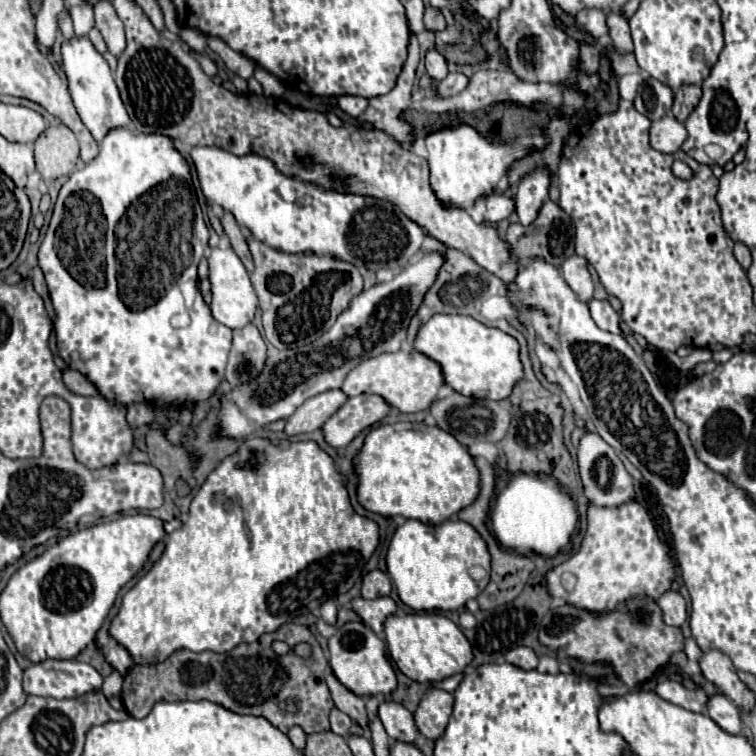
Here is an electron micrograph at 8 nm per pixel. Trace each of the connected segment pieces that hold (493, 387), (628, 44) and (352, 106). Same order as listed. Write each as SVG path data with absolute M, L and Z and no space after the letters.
M435 314L421 326L413 346L415 350L439 362L443 368L445 384L463 396L503 400L511 396L513 386L523 378L519 342L503 330L485 326L471 316Z
M621 12L607 14L607 28L609 28L609 36L611 36L611 42L613 42L615 50L625 50L625 52L633 50L631 30L629 30L627 18L623 18Z
M339 96L337 100L339 100L339 108L353 118L361 116L361 112L367 108L367 100L361 96Z

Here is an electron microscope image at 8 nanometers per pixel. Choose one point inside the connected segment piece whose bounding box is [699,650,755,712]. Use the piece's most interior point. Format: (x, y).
(717, 668)

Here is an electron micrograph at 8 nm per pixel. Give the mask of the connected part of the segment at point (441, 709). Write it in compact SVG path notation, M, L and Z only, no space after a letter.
M429 690L427 696L419 702L415 710L415 726L417 730L431 740L443 736L447 728L447 720L453 710L453 694L445 690Z

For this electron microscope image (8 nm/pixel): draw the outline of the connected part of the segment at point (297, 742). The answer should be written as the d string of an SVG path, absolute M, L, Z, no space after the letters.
M293 726L293 728L287 732L287 736L291 738L291 742L293 742L295 748L299 748L299 750L305 748L305 738L307 738L307 734L301 730L301 726Z

